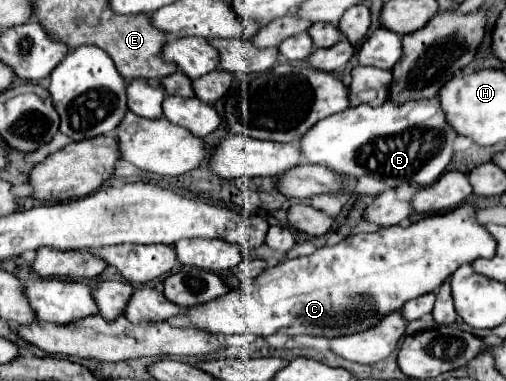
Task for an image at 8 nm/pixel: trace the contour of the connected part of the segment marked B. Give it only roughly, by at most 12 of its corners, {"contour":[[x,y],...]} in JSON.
{"contour":[[436,97],[348,107],[306,163],[428,187],[456,137]]}

